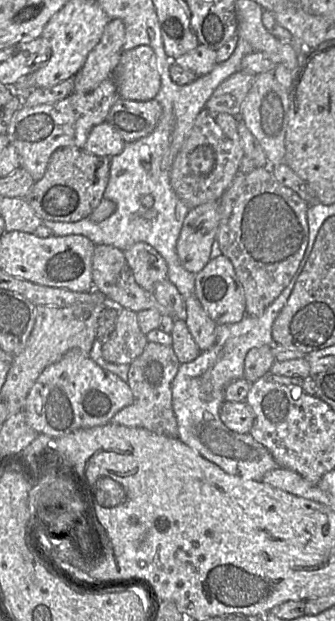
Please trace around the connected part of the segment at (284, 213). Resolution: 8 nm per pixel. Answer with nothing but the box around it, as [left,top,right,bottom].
[216,167,309,317]

